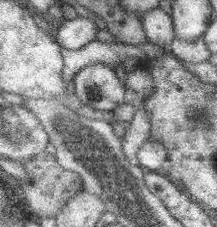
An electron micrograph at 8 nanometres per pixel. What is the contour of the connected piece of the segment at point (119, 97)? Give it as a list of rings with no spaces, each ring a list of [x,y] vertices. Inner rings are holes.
[[[94,62],[74,78],[75,93],[88,108],[118,112],[126,102],[126,90],[113,66]]]

